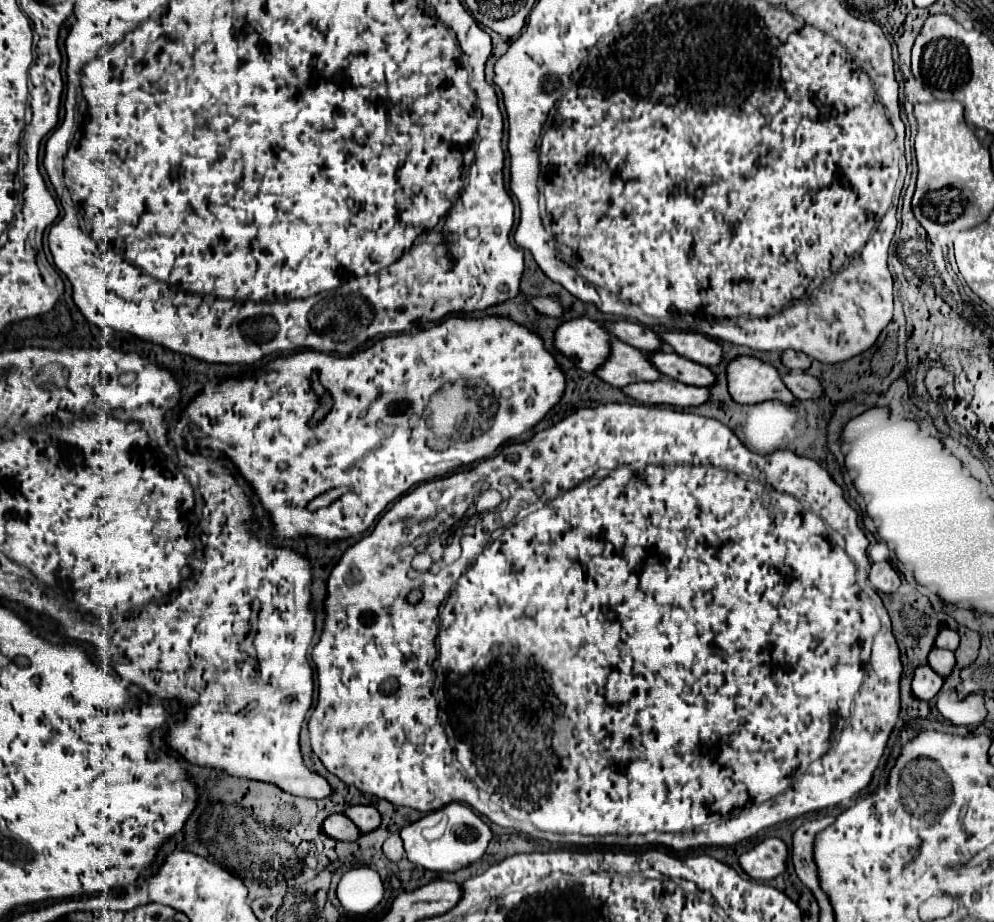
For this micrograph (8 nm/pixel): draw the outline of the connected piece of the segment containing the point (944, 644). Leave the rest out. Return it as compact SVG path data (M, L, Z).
M945 628L945 630L939 632L939 636L937 636L937 640L935 640L935 646L955 652L957 646L959 646L959 634L953 632L953 630L949 630L949 628Z

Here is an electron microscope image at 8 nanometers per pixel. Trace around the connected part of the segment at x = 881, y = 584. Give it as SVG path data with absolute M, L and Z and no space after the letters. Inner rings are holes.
M885 560L883 562L873 562L871 572L869 572L869 580L871 580L873 588L879 590L879 592L895 592L901 584L899 574Z

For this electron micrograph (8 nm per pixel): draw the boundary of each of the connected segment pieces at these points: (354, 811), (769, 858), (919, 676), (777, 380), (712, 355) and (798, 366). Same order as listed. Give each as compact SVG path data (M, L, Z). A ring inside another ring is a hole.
M351 806L345 810L345 816L355 822L355 826L367 834L381 826L381 814L373 806Z
M767 838L745 852L739 862L753 880L771 880L787 870L787 844L781 838Z
M919 666L913 676L913 694L925 702L931 702L943 686L943 678L937 676L929 666Z
M741 356L727 366L729 394L739 404L761 404L767 400L779 400L783 404L795 404L797 398L785 386L781 372L757 358Z
M665 332L661 334L665 344L669 344L679 356L715 368L723 362L723 348L713 338L701 336L697 332Z
M795 350L783 352L781 360L789 370L795 370L795 372L807 372L811 366L811 358L805 356L803 352L795 352Z

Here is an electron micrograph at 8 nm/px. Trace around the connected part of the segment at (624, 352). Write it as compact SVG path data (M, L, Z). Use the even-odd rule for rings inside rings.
M613 340L613 356L609 356L595 374L617 388L625 388L635 382L657 382L657 378L661 378L661 372L641 350L627 346L621 340Z

